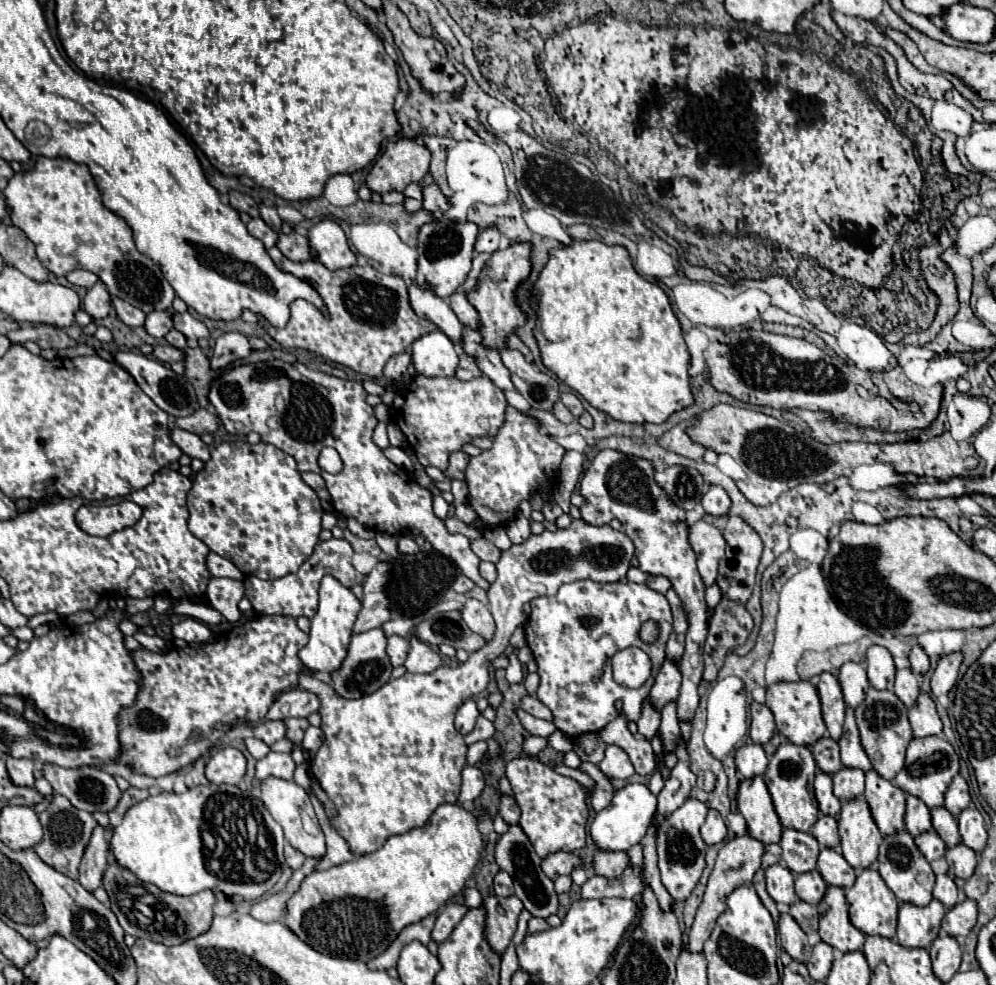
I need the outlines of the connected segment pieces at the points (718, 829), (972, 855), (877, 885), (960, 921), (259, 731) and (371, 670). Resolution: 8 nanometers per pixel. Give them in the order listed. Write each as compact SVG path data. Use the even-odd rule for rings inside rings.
M708 812L708 818L702 824L702 838L706 844L718 844L726 838L726 824L718 812Z
M956 844L954 848L948 848L946 852L946 860L950 864L950 874L958 876L958 878L968 878L972 876L976 864L978 864L978 854L968 848L966 844Z
M874 868L860 870L854 886L846 890L846 902L850 906L850 920L858 930L862 930L864 934L870 934L870 936L876 934L876 936L894 938L896 922L898 922L898 900L894 896L894 892L882 880L878 870L874 870Z
M964 900L964 902L948 908L948 912L942 920L942 932L950 934L950 936L966 936L974 928L976 916L978 916L976 900Z
M264 720L264 722L258 722L254 728L252 728L252 734L256 738L260 738L262 742L266 742L268 746L274 744L276 740L282 740L284 738L284 724L282 720Z
M372 628L368 632L360 632L352 636L348 656L340 668L340 672L334 672L330 678L330 686L336 688L336 692L344 698L360 698L364 694L376 692L380 686L384 686L390 680L392 664L386 654L386 634L382 628Z

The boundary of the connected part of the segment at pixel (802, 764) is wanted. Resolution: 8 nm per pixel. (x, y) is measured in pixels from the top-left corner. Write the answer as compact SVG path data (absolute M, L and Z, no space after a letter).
M784 742L778 746L774 756L770 758L764 780L772 794L776 814L784 828L808 832L810 826L818 820L820 810L814 798L814 774L816 774L816 760L812 752L808 750L808 746L796 746L792 742Z

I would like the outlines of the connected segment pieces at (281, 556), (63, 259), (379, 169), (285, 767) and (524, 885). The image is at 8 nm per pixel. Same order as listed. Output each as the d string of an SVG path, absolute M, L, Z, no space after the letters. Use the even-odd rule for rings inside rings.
M232 440L216 446L210 460L192 478L188 510L188 526L196 538L200 538L218 556L236 564L246 576L258 576L262 580L274 580L296 572L300 564L312 556L322 530L320 500L316 492L302 480L294 458L264 442L250 444L246 440Z
M40 156L34 164L34 170L26 170L24 174L14 174L14 178L8 182L4 190L4 196L8 200L8 206L12 208L12 214L10 214L12 224L26 232L26 236L36 246L36 254L40 262L52 274L66 276L72 270L96 272L112 296L122 298L124 302L144 310L146 314L154 310L168 310L172 306L172 300L176 296L174 288L162 276L158 264L154 264L148 256L138 252L134 244L134 234L128 222L102 204L102 194L90 170L84 164L72 164L70 160Z
M400 138L396 144L388 144L368 174L366 186L372 192L384 194L390 190L404 192L408 184L422 182L430 168L430 150L424 144L416 144L414 138Z
M268 752L262 760L256 762L256 778L268 778L268 776L278 776L292 780L292 772L296 768L296 762L288 752Z
M518 824L510 826L508 832L500 836L500 840L496 844L496 862L500 868L504 868L512 876L516 896L522 900L524 908L532 912L532 916L548 918L550 914L556 914L558 898L556 898L556 890L554 890L554 882L544 874L542 860L538 858L538 854L532 848L532 842L528 840L528 836L524 834L524 830Z

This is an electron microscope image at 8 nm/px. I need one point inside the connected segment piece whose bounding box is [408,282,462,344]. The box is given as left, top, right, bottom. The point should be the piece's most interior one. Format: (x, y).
(425, 303)

